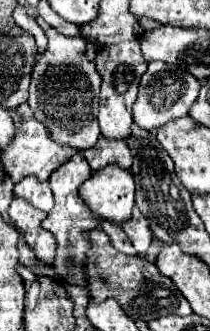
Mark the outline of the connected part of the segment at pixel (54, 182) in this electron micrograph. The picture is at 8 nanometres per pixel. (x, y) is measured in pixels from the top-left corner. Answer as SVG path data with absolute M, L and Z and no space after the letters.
M80 151L70 161L66 161L58 171L54 171L50 177L54 207L48 213L48 217L42 221L42 227L48 229L56 237L56 243L58 243L56 259L54 259L54 267L58 269L58 275L62 279L68 279L72 285L82 285L82 287L86 287L86 275L82 273L82 257L86 257L86 251L90 249L90 243L86 241L86 233L90 229L100 227L98 217L94 217L94 213L90 213L90 209L86 209L86 203L78 195L78 187L90 175L92 175L92 169Z

